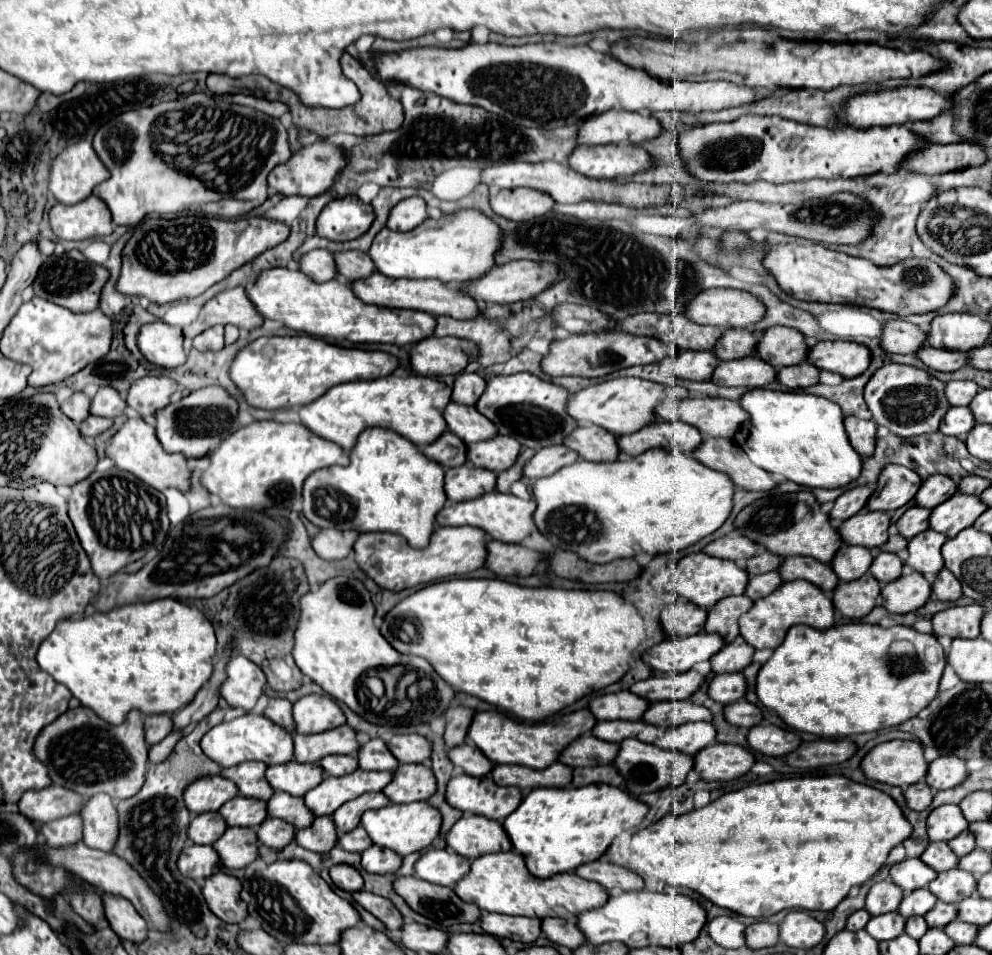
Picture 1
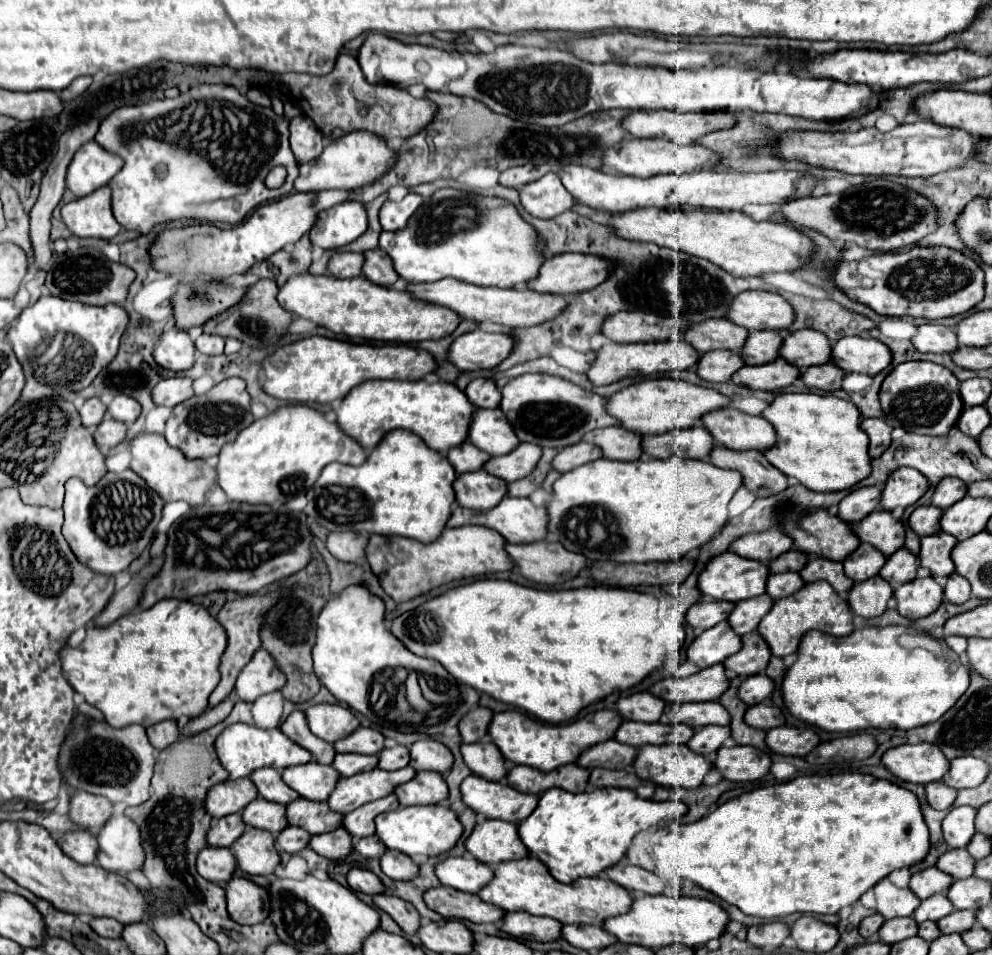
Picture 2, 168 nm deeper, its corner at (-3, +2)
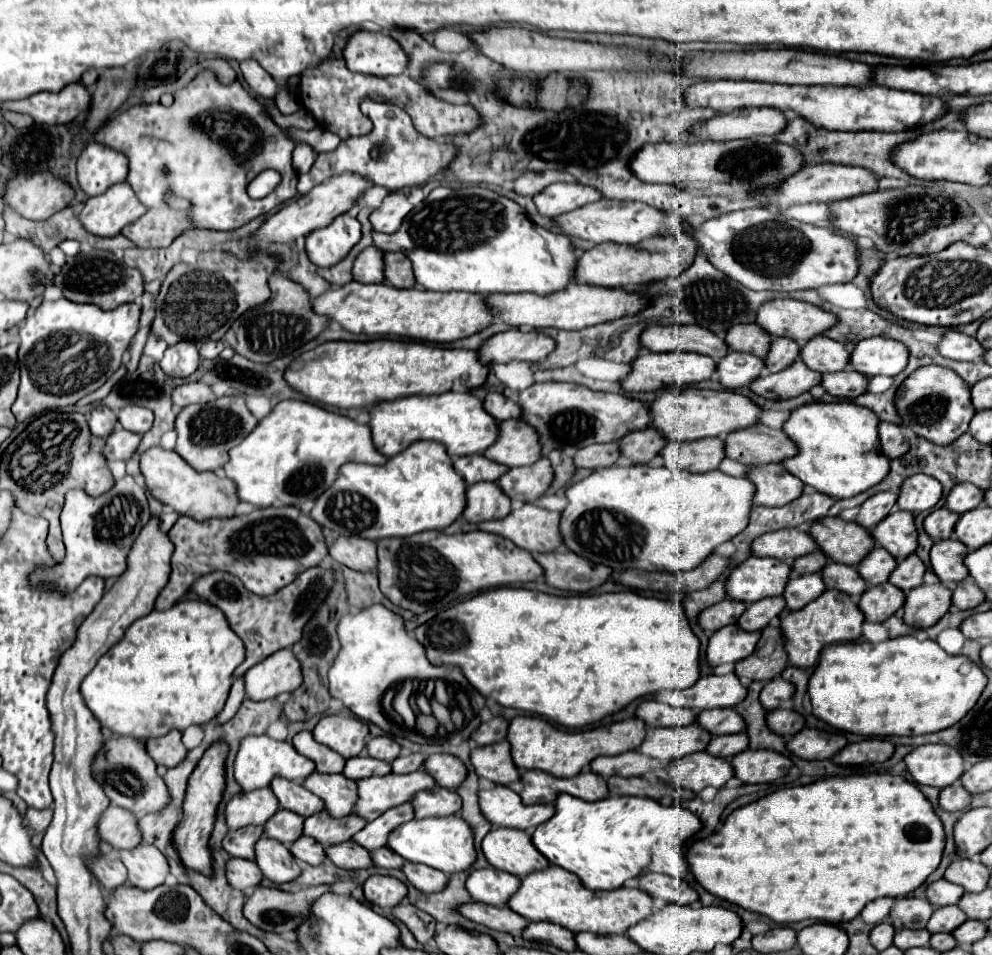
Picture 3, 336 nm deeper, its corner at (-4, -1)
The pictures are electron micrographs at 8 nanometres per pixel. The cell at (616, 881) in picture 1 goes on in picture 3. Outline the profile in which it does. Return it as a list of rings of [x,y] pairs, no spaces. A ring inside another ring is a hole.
[[[644,873],[638,877],[638,887],[656,899],[664,899],[676,905],[692,905],[698,901],[696,889],[692,889],[686,881],[678,881],[670,875]]]

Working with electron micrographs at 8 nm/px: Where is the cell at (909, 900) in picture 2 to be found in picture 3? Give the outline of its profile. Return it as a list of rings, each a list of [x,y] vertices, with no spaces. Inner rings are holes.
[[[900,897],[894,901],[890,911],[890,923],[896,931],[900,929],[926,929],[928,919],[934,913],[934,905],[928,899]]]

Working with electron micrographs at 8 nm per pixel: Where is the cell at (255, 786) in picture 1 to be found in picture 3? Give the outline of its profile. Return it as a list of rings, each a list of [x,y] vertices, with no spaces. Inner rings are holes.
[[[278,777],[272,781],[270,789],[276,793],[282,809],[294,811],[302,817],[310,817],[310,815],[324,811],[324,801],[316,799],[314,793],[310,793],[308,789],[304,789],[302,785],[294,783],[294,781]]]

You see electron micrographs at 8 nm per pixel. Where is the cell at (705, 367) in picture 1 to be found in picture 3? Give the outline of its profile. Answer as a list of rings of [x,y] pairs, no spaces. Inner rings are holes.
[[[730,351],[718,363],[720,383],[728,389],[750,385],[754,379],[760,377],[762,369],[764,369],[764,361],[760,357],[748,355],[748,353],[736,353],[736,351]]]

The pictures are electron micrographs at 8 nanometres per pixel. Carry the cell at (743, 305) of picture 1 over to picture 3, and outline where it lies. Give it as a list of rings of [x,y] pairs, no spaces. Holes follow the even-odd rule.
[[[774,299],[760,307],[756,323],[772,333],[772,337],[788,337],[810,341],[816,335],[832,329],[840,319],[806,301],[796,299]]]

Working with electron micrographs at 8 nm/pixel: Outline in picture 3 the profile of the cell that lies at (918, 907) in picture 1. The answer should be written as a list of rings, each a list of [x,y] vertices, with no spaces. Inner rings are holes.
[[[938,907],[928,921],[930,933],[952,933],[966,921],[966,913],[960,907]]]

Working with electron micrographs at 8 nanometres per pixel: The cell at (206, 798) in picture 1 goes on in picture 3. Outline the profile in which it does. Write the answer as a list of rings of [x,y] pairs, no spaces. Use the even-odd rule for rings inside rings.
[[[256,789],[236,795],[226,805],[226,823],[230,829],[242,829],[248,825],[266,825],[280,809],[280,803],[272,789]]]

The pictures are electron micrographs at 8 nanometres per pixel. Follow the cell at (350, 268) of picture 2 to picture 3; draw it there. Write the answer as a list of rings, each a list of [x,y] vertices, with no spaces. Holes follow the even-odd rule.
[[[366,247],[354,261],[352,275],[360,283],[382,283],[384,281],[384,253],[378,247]]]

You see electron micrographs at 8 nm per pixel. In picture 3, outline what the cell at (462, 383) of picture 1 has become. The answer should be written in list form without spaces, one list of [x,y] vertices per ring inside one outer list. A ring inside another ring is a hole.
[[[488,393],[484,401],[484,409],[496,419],[496,421],[508,421],[520,417],[522,409],[518,403],[506,399],[502,393]]]

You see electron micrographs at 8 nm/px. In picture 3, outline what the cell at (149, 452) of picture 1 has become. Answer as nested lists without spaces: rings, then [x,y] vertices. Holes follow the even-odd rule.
[[[152,447],[142,455],[140,461],[142,475],[146,477],[146,487],[162,503],[170,505],[180,515],[188,515],[198,521],[208,519],[230,519],[236,515],[236,505],[240,503],[238,491],[232,479],[218,477],[216,473],[198,473],[192,469],[176,451],[166,451],[162,447]]]

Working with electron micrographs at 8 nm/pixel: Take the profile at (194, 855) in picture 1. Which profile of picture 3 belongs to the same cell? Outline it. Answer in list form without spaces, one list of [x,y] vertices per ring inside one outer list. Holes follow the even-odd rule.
[[[232,859],[228,863],[228,873],[226,873],[228,881],[232,883],[232,887],[250,893],[254,887],[260,885],[260,881],[264,879],[260,867],[254,861],[248,859]]]

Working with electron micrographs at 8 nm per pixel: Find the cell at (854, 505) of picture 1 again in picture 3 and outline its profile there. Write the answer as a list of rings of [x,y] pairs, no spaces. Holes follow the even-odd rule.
[[[884,491],[884,493],[872,495],[860,507],[860,513],[858,513],[856,521],[866,529],[876,527],[892,511],[892,507],[896,505],[896,499],[898,499],[898,493],[894,493],[894,491]]]

